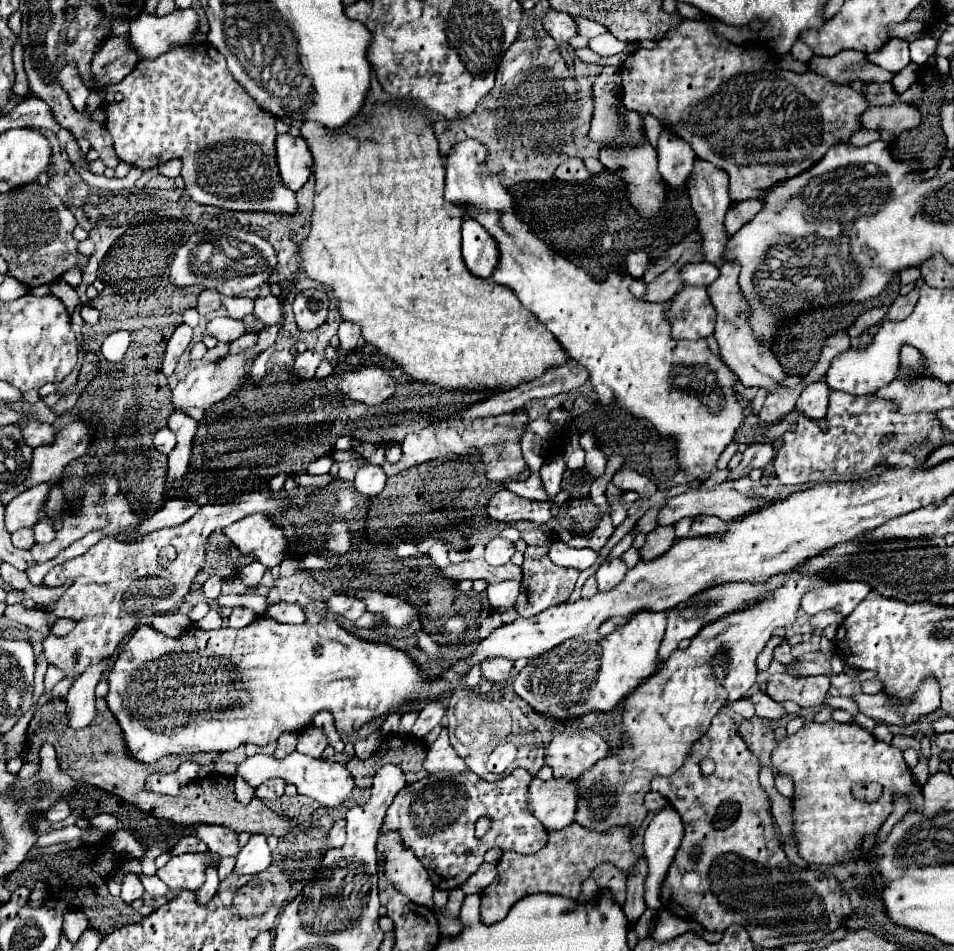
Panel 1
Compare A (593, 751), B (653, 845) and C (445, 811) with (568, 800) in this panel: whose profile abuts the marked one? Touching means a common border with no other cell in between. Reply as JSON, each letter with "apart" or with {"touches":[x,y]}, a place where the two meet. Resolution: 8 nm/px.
{"A":{"touches":[564,778]},"B":"apart","C":{"touches":[532,809]}}

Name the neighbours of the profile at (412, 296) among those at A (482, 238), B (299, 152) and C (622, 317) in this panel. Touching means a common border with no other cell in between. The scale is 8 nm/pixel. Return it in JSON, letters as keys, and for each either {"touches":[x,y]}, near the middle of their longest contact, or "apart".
{"A":{"touches":[463,257]},"B":{"touches":[309,150]},"C":{"touches":[533,314]}}

